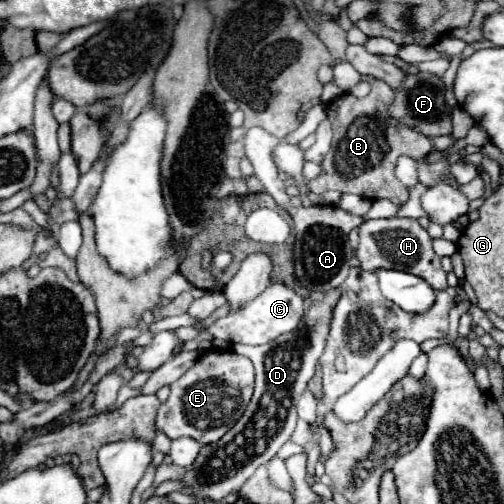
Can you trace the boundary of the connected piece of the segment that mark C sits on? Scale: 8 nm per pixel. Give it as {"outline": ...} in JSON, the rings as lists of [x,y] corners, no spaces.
{"outline":[[[272,281],[264,293],[260,293],[254,301],[248,301],[246,305],[240,305],[238,309],[230,311],[228,315],[220,317],[218,321],[214,321],[212,325],[204,327],[200,325],[204,331],[208,331],[210,335],[214,335],[216,339],[228,341],[228,343],[244,343],[244,345],[264,345],[266,341],[272,341],[276,337],[280,337],[282,333],[292,331],[300,317],[304,313],[304,299],[288,285]]]}

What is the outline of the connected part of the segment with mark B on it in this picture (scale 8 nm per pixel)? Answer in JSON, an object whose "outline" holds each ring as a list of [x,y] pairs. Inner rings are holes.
{"outline":[[[372,81],[372,91],[364,99],[346,93],[326,105],[334,139],[328,155],[322,161],[322,173],[308,183],[312,193],[320,195],[324,191],[336,189],[340,193],[354,193],[370,201],[388,199],[398,207],[408,201],[408,187],[402,185],[394,175],[396,161],[400,155],[422,159],[432,151],[432,143],[428,137],[412,129],[398,127],[388,117],[386,105],[392,99],[394,91],[384,81]]]}

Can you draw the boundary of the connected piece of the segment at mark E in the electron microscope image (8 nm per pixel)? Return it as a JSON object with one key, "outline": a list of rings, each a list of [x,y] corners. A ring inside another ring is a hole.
{"outline":[[[210,349],[204,351],[198,361],[170,385],[170,397],[158,409],[156,425],[170,439],[192,437],[202,445],[218,441],[244,413],[252,399],[254,367],[252,361],[236,351]]]}

